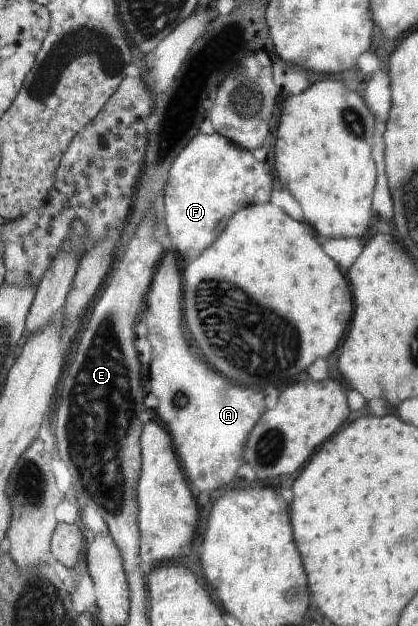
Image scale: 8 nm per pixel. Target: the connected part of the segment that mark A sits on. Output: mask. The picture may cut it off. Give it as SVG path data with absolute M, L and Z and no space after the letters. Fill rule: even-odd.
M164 256L154 270L150 291L144 303L143 320L148 324L148 340L152 344L152 362L150 362L150 386L152 394L158 399L156 420L168 429L172 436L173 450L180 461L186 480L193 492L212 492L230 484L236 478L236 472L244 463L243 453L246 438L250 430L260 420L264 408L264 396L260 392L230 384L228 378L214 372L200 356L190 352L190 344L182 332L182 276L176 264L166 264Z

